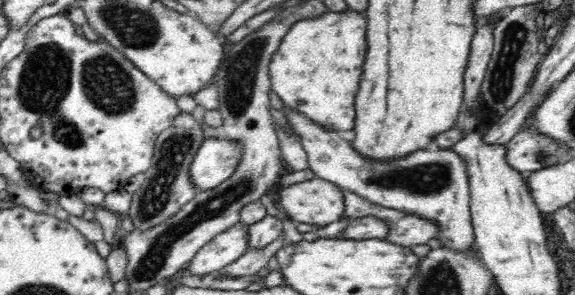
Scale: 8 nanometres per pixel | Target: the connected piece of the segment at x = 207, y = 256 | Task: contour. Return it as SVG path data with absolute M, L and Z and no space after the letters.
M243 222L214 238L189 261L185 270L189 270L191 276L204 276L220 271L248 251L247 225Z

